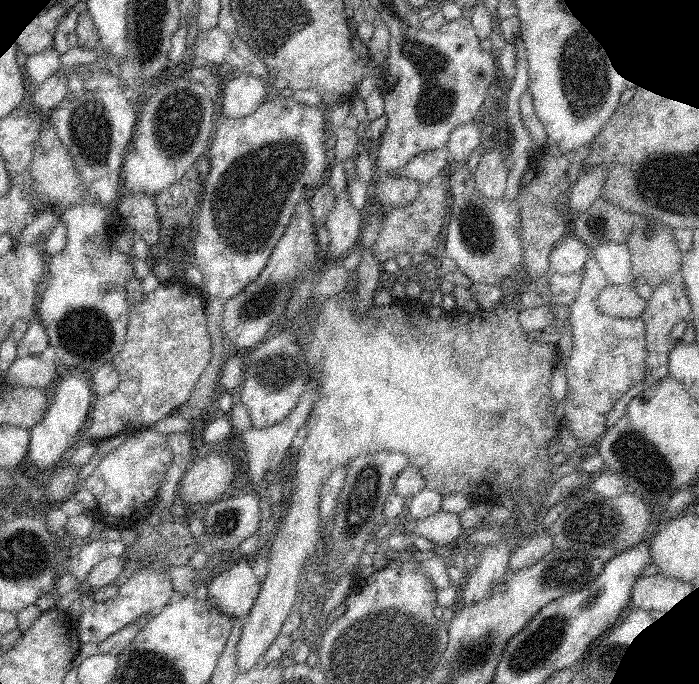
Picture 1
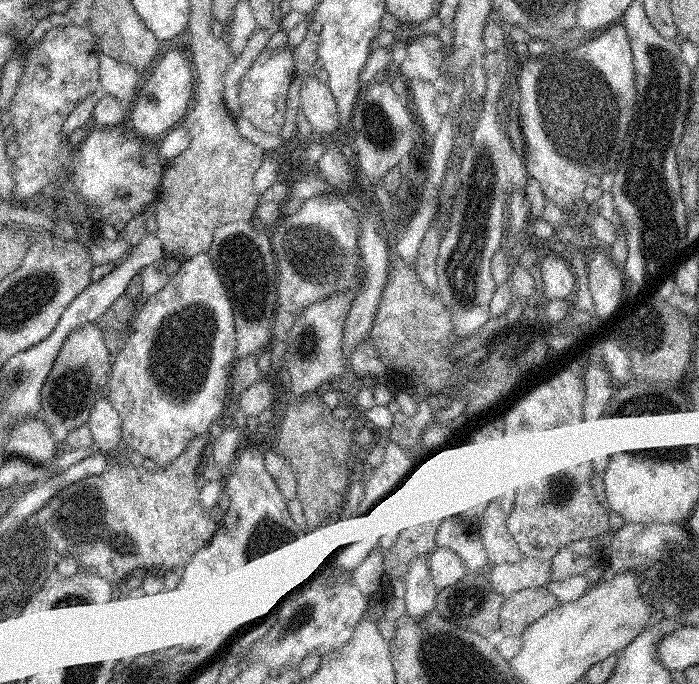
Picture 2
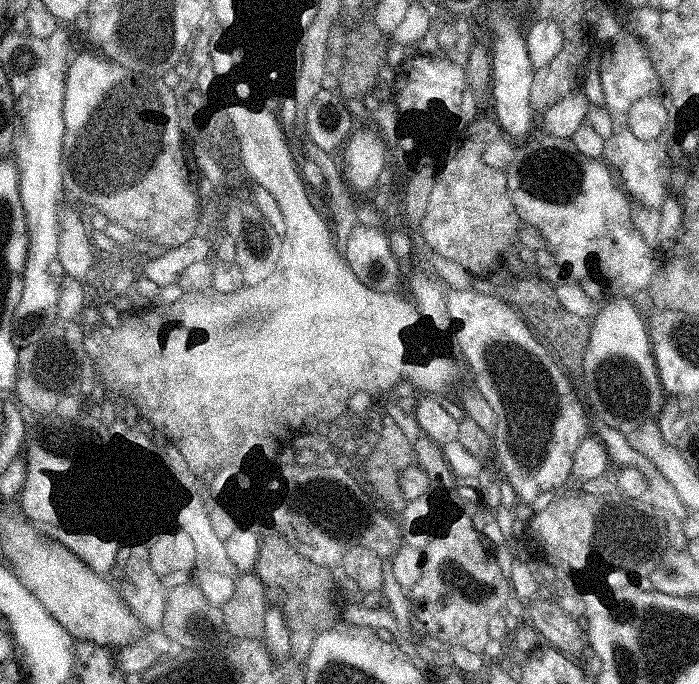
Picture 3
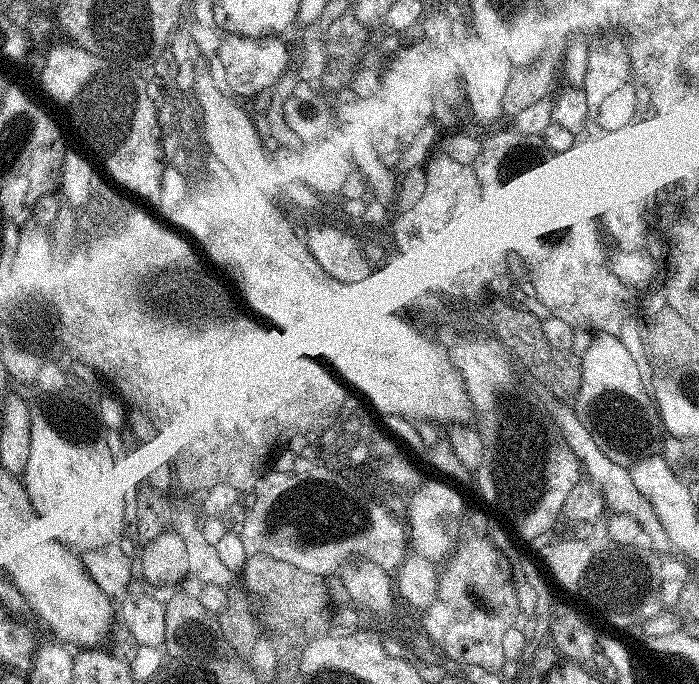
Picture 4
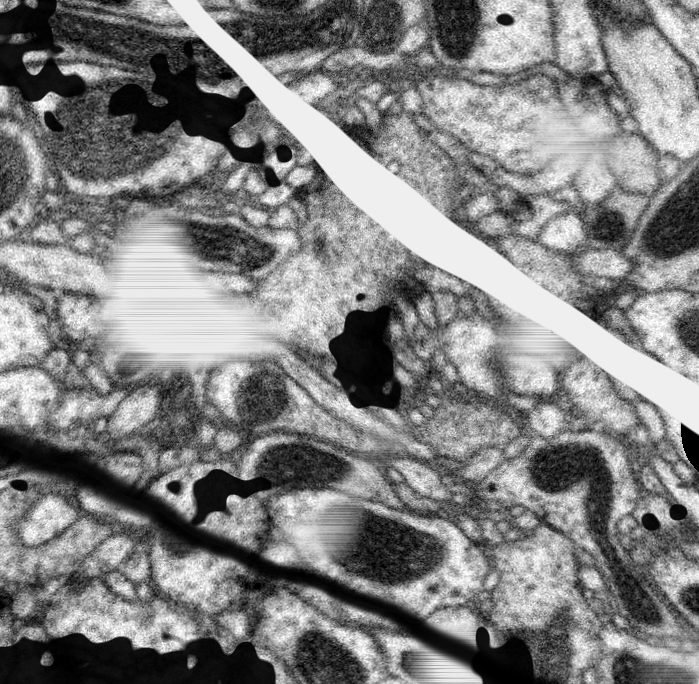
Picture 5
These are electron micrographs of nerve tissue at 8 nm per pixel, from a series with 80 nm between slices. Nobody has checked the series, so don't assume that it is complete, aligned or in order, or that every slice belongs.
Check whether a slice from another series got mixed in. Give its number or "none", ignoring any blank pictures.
none

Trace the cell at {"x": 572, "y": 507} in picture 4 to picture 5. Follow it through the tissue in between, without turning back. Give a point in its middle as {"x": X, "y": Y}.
{"x": 458, "y": 622}

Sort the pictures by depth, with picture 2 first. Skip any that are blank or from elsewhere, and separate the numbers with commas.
2, 5, 1, 3, 4

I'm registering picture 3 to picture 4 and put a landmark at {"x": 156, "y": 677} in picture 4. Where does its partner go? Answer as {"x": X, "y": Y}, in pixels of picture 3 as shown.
{"x": 157, "y": 667}

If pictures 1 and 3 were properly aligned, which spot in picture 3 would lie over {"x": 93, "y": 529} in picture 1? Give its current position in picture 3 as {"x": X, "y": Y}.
{"x": 431, "y": 42}

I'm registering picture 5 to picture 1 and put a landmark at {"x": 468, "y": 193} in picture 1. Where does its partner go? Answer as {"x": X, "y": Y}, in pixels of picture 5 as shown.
{"x": 516, "y": 395}

